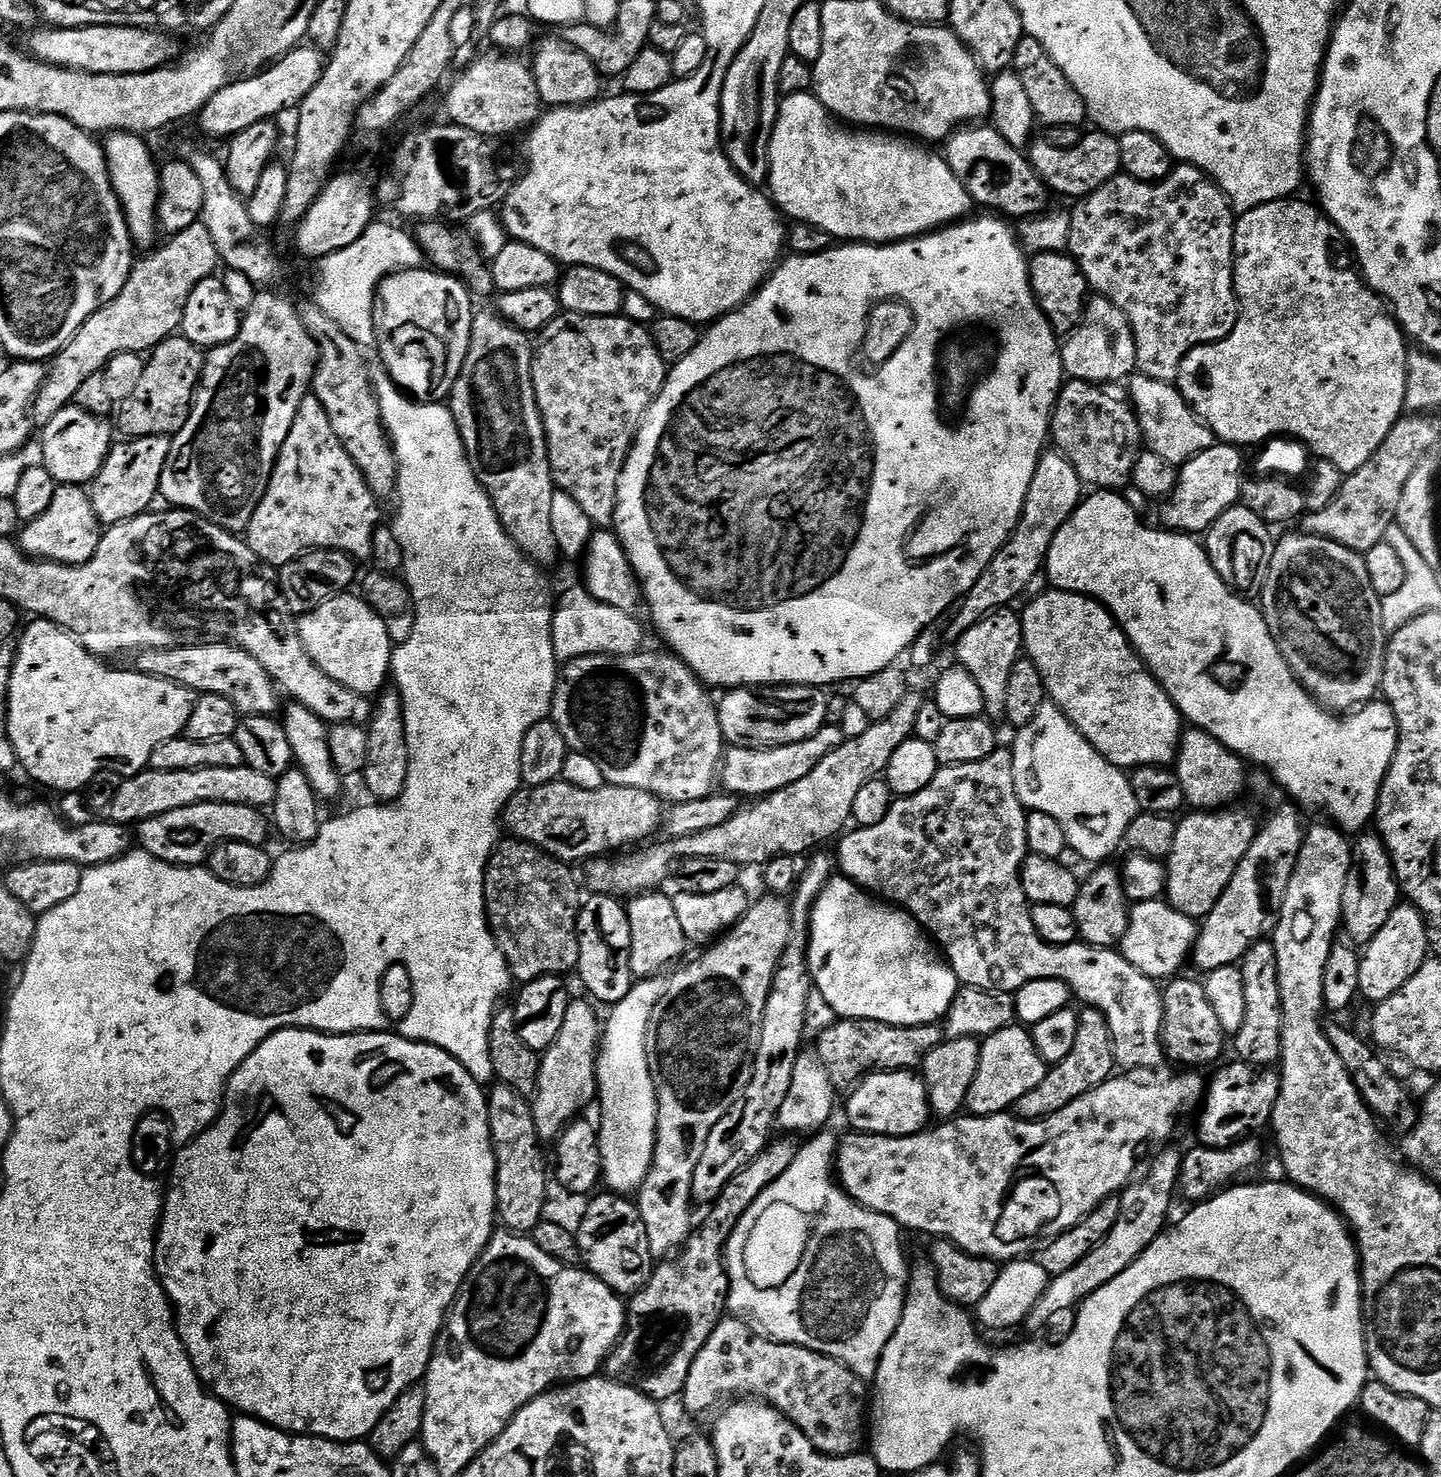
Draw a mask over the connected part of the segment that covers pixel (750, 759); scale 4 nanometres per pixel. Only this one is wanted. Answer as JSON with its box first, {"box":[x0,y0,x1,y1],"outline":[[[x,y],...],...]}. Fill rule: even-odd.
{"box":[718,724,844,798],"outline":[[[825,724],[810,738],[806,738],[802,742],[790,742],[790,746],[778,746],[777,748],[729,747],[725,751],[718,780],[723,791],[737,798],[769,796],[786,786],[794,786],[794,782],[806,778],[806,774],[810,774],[810,770],[814,770],[814,766],[818,766],[818,762],[822,762],[822,758],[826,758],[826,754],[834,754],[834,750],[838,750],[838,746],[842,746],[844,742],[844,735],[840,727]]]}

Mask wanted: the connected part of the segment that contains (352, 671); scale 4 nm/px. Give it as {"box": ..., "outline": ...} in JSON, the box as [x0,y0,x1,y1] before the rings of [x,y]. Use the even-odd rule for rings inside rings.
{"box":[299,594,393,698],"outline":[[[341,594],[299,617],[300,637],[317,668],[345,690],[372,698],[389,683],[393,643],[382,618],[359,595]]]}

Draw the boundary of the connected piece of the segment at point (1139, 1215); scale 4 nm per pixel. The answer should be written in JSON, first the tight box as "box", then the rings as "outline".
{"box":[1026,1148,1181,1332],"outline":[[[1172,1148],[1158,1153],[1148,1176],[1141,1175],[1119,1193],[1118,1222],[1114,1222],[1110,1234],[1106,1234],[1104,1241],[1094,1250],[1090,1250],[1090,1254],[1086,1254],[1086,1258],[1082,1258],[1078,1266],[1070,1266],[1066,1274],[1058,1274],[1049,1279],[1042,1298],[1038,1298],[1034,1310],[1030,1310],[1026,1328],[1032,1332],[1040,1332],[1055,1316],[1079,1309],[1087,1296],[1102,1290],[1106,1282],[1114,1282],[1114,1278],[1118,1278],[1122,1270],[1131,1266],[1159,1238],[1169,1223],[1168,1211],[1172,1208],[1172,1192],[1174,1196],[1180,1182],[1181,1159],[1181,1153],[1176,1153]]]}

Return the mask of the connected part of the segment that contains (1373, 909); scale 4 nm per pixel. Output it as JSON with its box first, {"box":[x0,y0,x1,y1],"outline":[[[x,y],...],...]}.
{"box":[1342,834,1401,946],"outline":[[[1360,834],[1352,846],[1352,869],[1346,878],[1346,890],[1342,890],[1342,928],[1347,939],[1357,946],[1368,944],[1386,926],[1386,918],[1401,903],[1400,883],[1396,880],[1392,859],[1383,838],[1378,834]]]}

